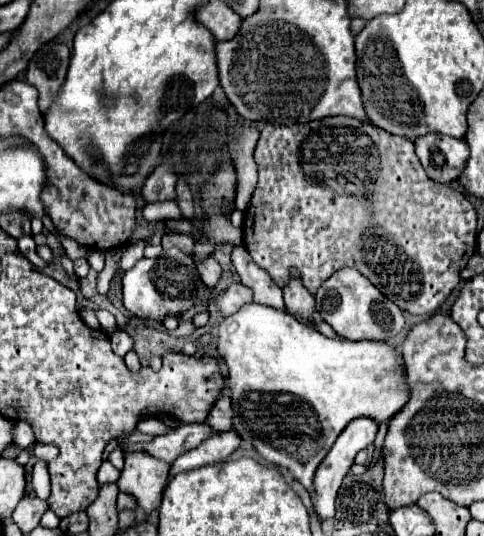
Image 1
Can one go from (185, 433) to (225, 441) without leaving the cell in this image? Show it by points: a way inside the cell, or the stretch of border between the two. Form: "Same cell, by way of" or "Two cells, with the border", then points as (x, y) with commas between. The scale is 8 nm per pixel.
Two cells, with the border (171, 464), (178, 456), (188, 452), (188, 450), (197, 448), (202, 442), (213, 437), (215, 433)

